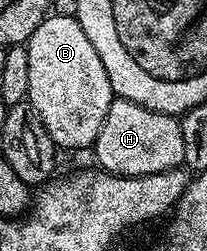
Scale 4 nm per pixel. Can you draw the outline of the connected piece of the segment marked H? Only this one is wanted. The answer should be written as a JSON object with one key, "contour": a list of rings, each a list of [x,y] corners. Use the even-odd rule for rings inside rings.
{"contour":[[[117,98],[108,106],[108,118],[92,145],[97,167],[113,176],[160,174],[184,165],[184,134],[179,117],[148,110],[136,102]]]}

